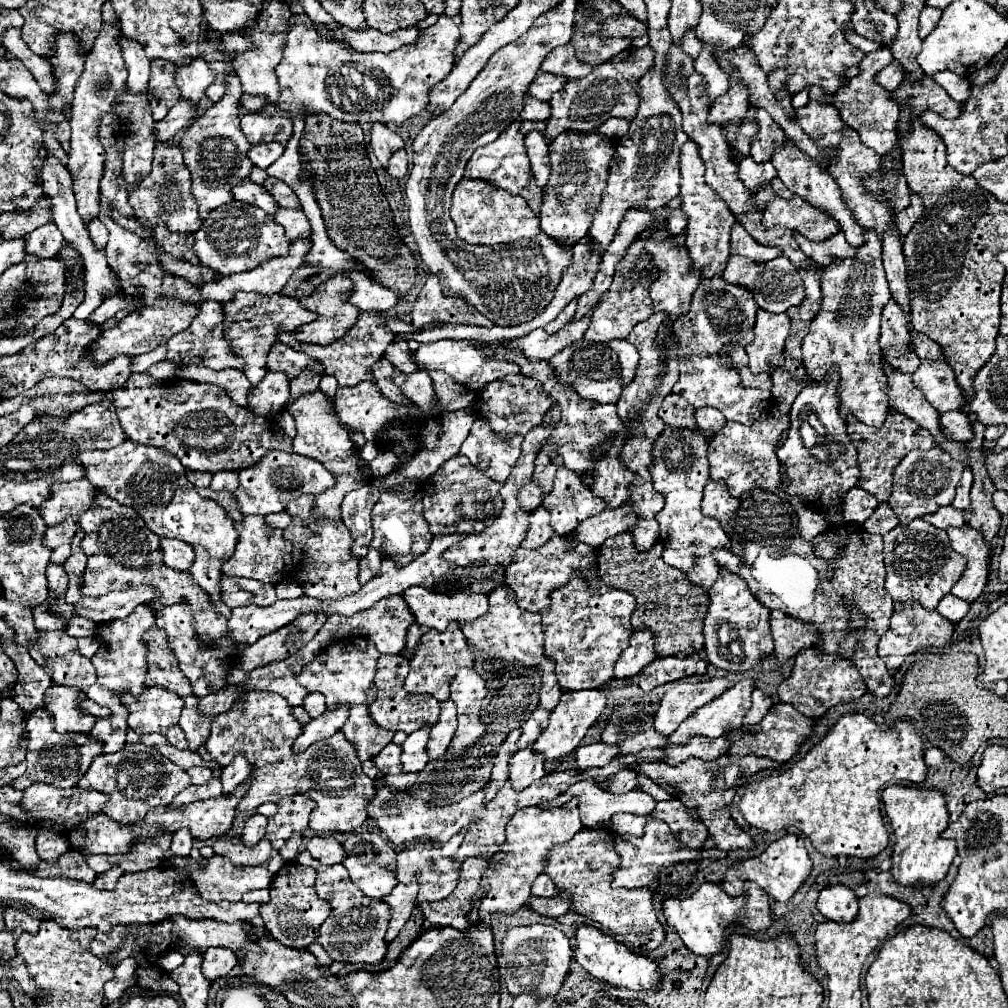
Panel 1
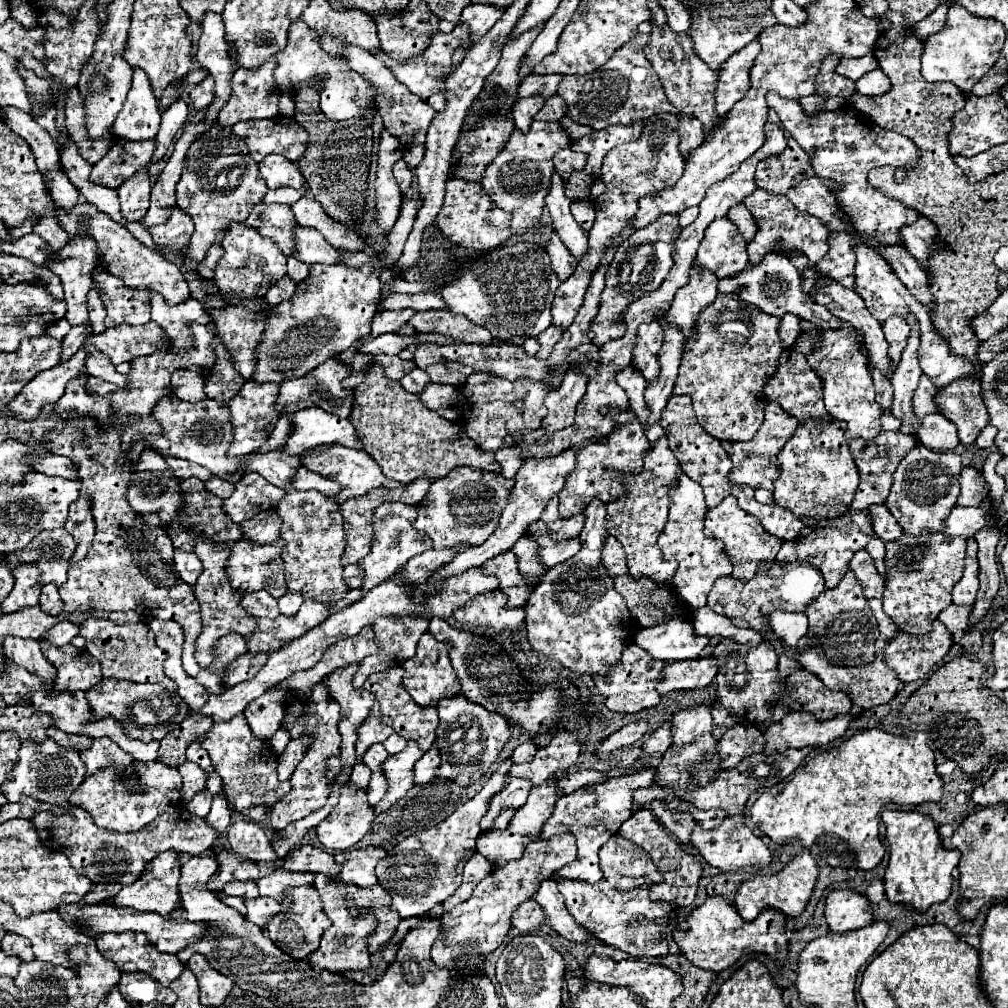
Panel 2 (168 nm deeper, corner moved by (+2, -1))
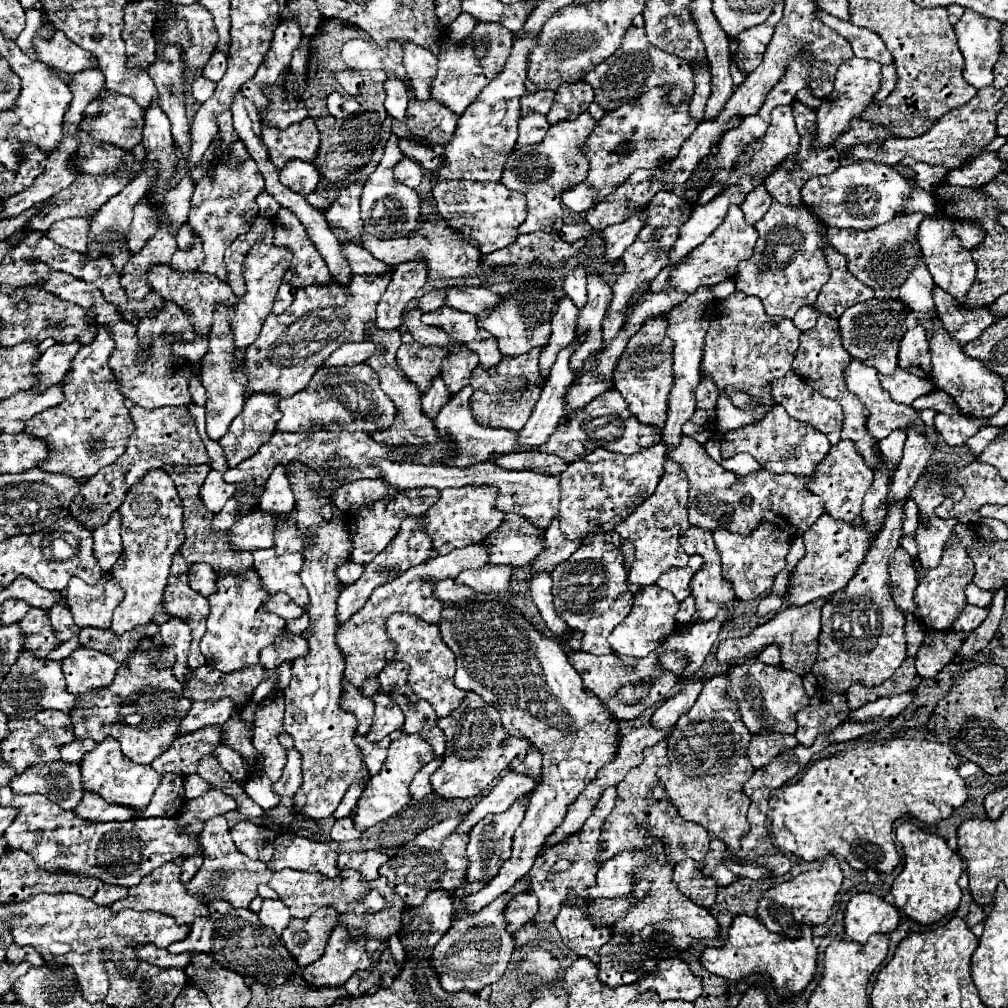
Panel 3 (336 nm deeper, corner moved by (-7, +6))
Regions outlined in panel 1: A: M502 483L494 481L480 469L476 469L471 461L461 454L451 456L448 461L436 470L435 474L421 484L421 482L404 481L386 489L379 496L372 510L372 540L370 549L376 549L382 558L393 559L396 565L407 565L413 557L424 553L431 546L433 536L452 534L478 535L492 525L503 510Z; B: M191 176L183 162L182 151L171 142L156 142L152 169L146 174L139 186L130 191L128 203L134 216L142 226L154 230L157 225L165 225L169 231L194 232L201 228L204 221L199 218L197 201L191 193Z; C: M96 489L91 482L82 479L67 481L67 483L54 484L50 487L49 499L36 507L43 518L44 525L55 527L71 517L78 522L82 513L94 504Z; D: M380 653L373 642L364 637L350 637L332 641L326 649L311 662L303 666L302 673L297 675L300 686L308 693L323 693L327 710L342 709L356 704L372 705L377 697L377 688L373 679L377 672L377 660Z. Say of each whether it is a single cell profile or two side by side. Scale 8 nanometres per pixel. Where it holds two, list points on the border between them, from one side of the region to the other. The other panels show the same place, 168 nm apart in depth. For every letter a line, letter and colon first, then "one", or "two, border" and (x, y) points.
A: two, border (424, 484), (421, 499), (423, 506), (422, 516), (428, 525), (428, 530), (434, 535)
B: one
C: one
D: one

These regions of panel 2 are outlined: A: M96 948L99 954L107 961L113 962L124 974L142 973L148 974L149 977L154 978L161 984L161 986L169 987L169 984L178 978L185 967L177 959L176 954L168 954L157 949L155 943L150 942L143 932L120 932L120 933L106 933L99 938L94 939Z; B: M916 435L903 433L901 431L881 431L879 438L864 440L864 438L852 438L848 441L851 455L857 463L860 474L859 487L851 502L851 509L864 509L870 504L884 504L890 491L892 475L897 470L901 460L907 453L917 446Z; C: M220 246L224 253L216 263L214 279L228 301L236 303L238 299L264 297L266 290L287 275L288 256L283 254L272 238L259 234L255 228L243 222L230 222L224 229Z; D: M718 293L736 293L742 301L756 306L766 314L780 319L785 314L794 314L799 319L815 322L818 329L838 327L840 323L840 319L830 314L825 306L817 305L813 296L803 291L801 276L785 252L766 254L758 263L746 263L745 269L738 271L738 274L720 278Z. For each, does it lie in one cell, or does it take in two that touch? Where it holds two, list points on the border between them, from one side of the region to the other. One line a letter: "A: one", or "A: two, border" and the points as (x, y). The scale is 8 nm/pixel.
A: one
B: one
C: one
D: one

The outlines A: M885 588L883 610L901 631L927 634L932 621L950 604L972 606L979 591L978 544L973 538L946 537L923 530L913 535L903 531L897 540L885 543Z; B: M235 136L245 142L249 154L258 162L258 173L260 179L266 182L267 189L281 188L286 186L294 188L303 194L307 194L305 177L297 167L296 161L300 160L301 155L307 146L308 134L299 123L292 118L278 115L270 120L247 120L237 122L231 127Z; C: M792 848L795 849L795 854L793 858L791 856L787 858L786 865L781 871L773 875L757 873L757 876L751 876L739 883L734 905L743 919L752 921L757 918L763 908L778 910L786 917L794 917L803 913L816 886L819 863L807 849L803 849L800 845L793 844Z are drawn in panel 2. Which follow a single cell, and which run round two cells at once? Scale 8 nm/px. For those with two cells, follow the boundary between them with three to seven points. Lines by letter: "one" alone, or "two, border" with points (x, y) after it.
A: two, border (966, 539), (963, 571), (950, 591), (952, 602)
B: two, border (258, 163), (269, 153), (278, 153), (295, 163)
C: one

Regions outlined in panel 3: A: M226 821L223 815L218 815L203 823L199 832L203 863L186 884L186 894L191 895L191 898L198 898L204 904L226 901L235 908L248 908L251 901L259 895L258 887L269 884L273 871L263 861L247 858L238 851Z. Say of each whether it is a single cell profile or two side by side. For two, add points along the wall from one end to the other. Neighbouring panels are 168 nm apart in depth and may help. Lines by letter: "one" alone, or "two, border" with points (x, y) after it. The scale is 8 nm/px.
A: one

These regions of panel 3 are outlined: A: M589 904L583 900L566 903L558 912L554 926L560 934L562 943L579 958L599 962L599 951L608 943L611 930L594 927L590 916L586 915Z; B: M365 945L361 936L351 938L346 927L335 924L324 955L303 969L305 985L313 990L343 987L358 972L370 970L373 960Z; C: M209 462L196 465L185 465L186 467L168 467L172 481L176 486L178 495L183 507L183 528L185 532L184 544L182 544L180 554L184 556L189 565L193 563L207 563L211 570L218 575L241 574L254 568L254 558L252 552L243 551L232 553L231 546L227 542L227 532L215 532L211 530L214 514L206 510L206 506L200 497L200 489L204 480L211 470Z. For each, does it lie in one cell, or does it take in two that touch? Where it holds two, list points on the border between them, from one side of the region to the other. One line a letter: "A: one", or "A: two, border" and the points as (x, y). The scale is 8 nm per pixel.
A: one
B: one
C: one

